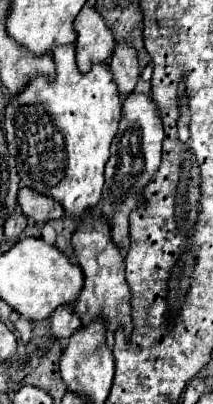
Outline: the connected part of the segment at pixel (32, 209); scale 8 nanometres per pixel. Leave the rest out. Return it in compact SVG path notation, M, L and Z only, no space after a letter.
M27 187L19 189L19 207L23 215L37 225L45 225L49 219L63 217L61 205L53 199L45 199L45 195L37 195L37 191L29 191Z

